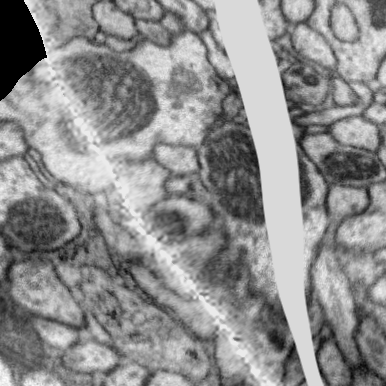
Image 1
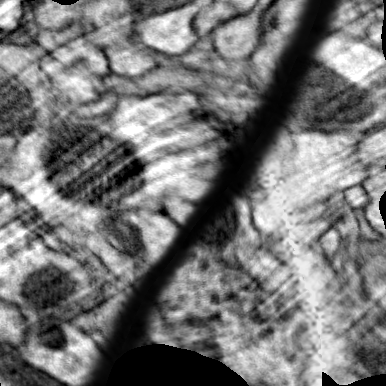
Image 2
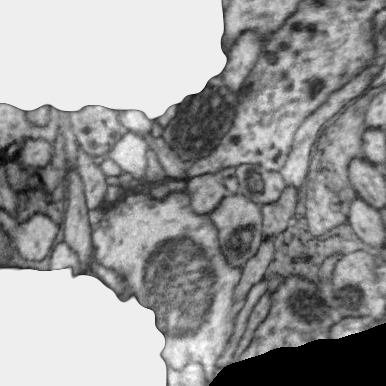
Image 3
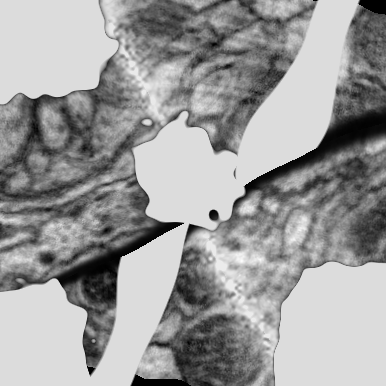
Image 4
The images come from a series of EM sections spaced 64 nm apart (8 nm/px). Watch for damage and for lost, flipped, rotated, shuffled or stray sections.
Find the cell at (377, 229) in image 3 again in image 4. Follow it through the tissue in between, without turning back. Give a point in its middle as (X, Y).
(78, 108)

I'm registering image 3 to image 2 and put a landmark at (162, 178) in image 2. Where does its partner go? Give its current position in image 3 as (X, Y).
(175, 217)

